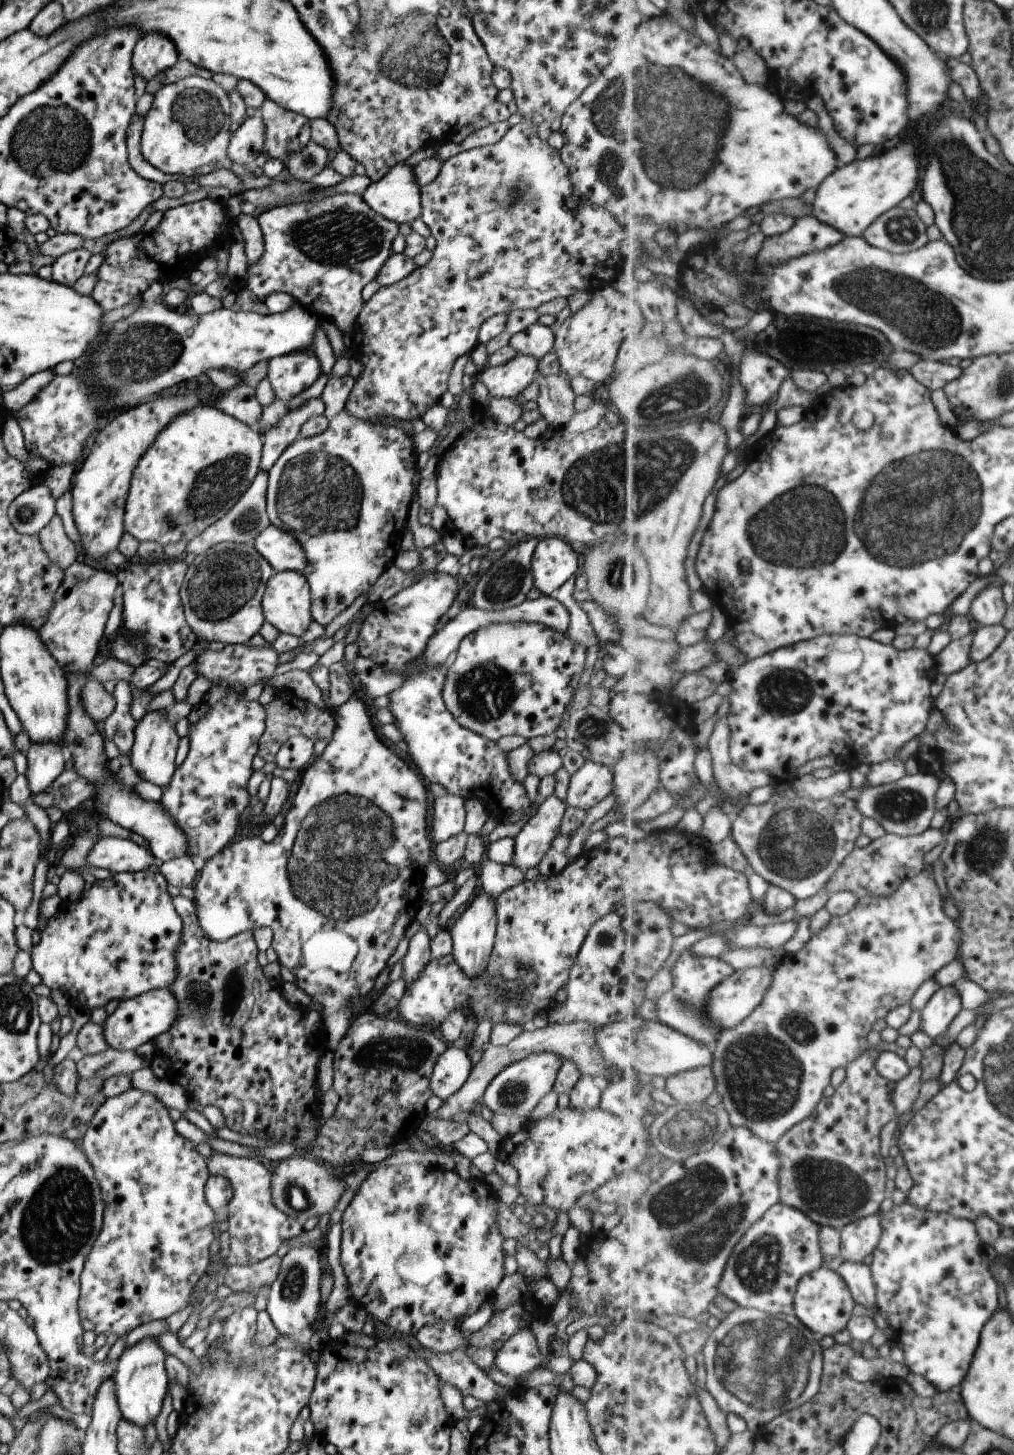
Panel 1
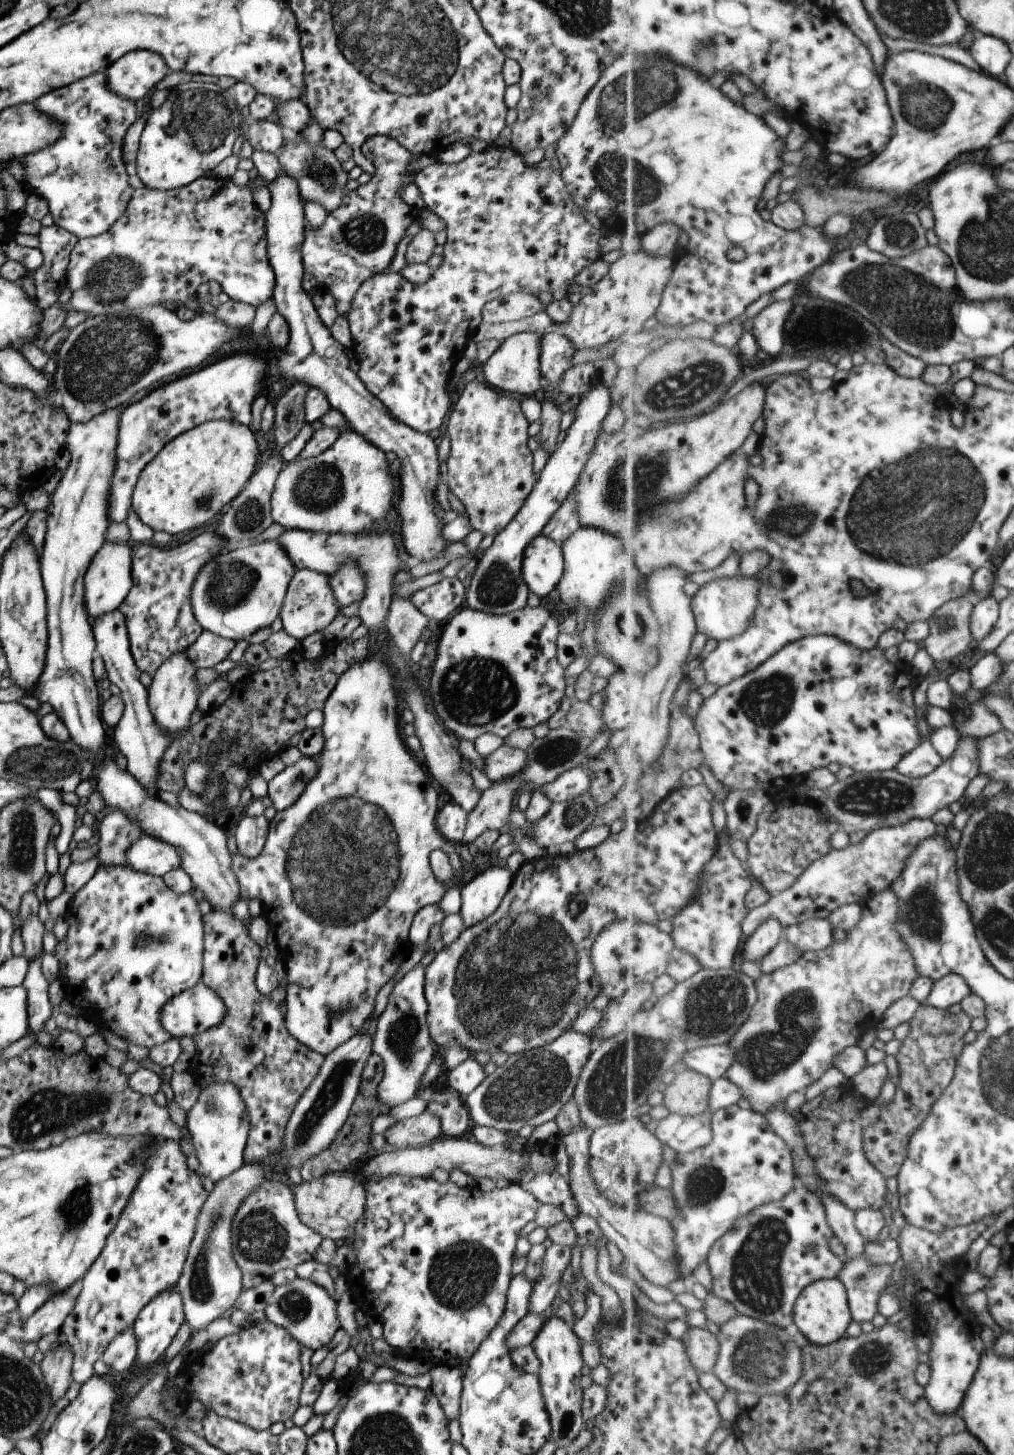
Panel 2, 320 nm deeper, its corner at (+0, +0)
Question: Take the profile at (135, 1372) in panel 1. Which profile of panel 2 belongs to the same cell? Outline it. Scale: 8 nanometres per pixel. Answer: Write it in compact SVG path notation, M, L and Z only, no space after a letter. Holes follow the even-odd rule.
M175 1287L162 1290L157 1293L147 1304L139 1311L132 1324L136 1342L136 1362L140 1370L149 1370L153 1364L163 1360L165 1349L171 1344L173 1336L184 1321L182 1311L182 1298Z

